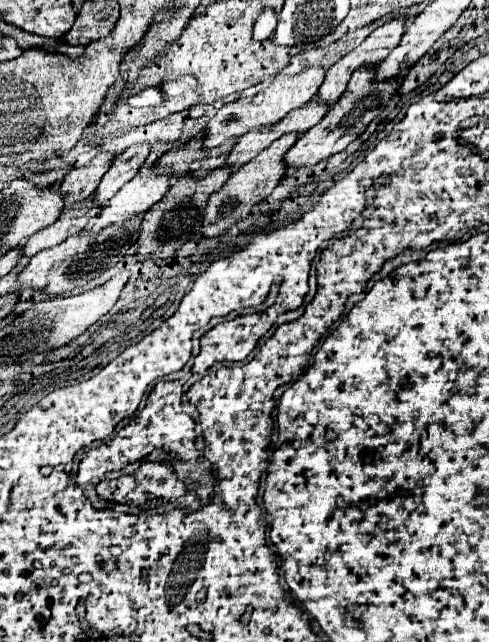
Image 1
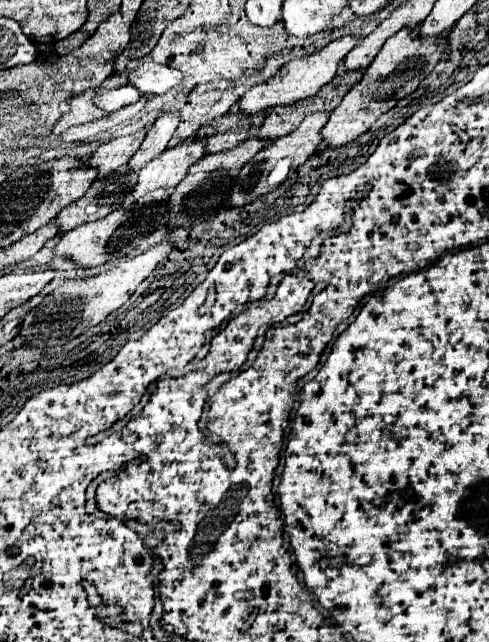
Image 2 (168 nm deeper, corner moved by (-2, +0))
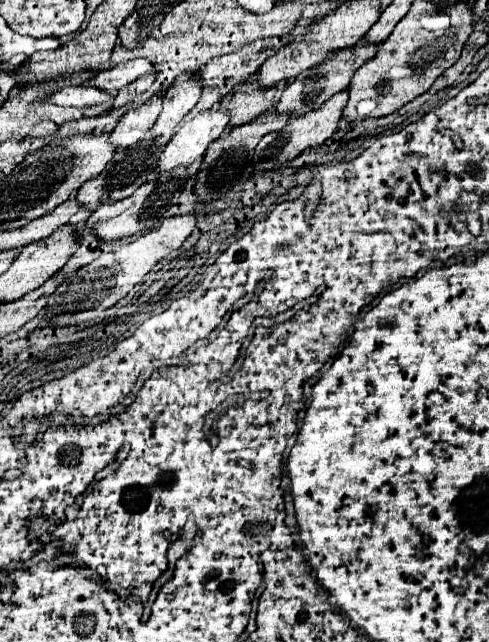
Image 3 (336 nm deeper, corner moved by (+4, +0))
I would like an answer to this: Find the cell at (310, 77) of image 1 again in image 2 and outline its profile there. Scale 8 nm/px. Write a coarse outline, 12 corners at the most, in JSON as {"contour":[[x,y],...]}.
{"contour":[[358,35],[288,61],[238,101],[242,113],[316,95]]}

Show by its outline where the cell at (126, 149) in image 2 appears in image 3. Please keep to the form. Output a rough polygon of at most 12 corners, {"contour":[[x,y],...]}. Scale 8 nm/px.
{"contour":[[162,92],[131,110],[110,133],[116,151],[138,143],[162,110]]}

